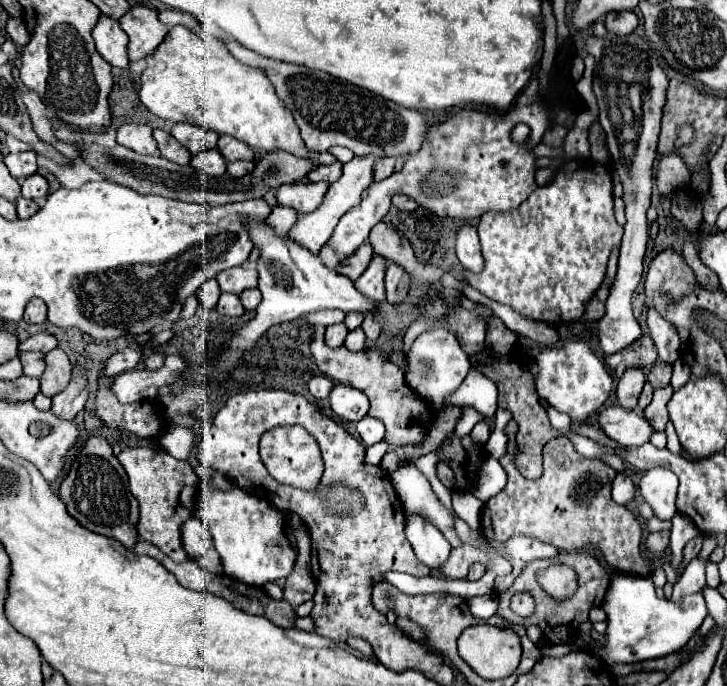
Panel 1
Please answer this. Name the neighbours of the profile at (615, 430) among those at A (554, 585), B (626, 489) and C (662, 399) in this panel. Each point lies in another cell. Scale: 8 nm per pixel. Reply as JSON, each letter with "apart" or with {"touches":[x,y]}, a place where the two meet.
{"A":"apart","B":"apart","C":{"touches":[648,421]}}

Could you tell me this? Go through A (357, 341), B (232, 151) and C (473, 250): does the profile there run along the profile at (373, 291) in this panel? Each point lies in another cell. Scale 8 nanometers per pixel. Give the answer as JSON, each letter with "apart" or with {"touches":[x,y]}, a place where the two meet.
{"A":"apart","B":"apart","C":"apart"}

